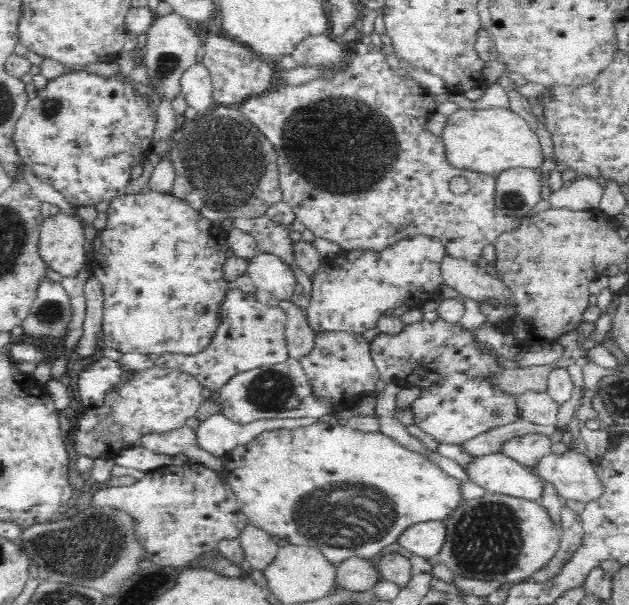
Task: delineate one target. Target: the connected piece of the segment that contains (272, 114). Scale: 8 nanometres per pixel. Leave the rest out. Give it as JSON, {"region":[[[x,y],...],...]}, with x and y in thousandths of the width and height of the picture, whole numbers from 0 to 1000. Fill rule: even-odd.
{"region":[[[585,74],[585,86],[579,89],[558,83],[544,112],[528,121],[523,127],[510,127],[496,132],[480,142],[448,140],[429,154],[397,162],[378,175],[401,200],[413,218],[434,238],[440,251],[440,279],[444,284],[444,306],[447,307],[448,331],[461,340],[471,364],[480,369],[486,379],[499,385],[502,392],[518,393],[541,407],[547,413],[560,413],[569,408],[585,408],[607,413],[636,395],[652,395],[663,388],[680,390],[693,395],[707,413],[707,423],[741,430],[757,438],[766,426],[766,413],[779,403],[787,403],[795,388],[816,383],[825,372],[825,359],[806,359],[787,337],[787,298],[789,289],[776,283],[760,283],[747,276],[728,276],[712,263],[712,243],[698,221],[680,212],[680,202],[696,182],[693,157],[680,152],[668,142],[665,132],[658,132],[650,122],[633,119],[631,111],[620,109],[617,91],[622,88],[612,76]],[[722,291],[738,291],[747,306],[741,319],[723,321],[715,316],[712,304]]]}

